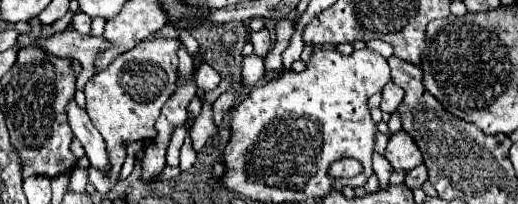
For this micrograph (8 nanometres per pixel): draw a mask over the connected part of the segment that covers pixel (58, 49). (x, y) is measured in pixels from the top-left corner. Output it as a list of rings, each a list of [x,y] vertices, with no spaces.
[[[65,29],[63,33],[57,33],[57,35],[49,35],[41,43],[41,49],[45,49],[49,55],[71,57],[83,65],[83,71],[76,80],[76,89],[81,89],[81,91],[84,90],[89,77],[95,75],[93,73],[95,55],[103,47],[105,49],[109,47],[107,41],[103,41],[99,37],[91,37],[91,35],[79,35],[77,31],[69,31],[69,29]]]

